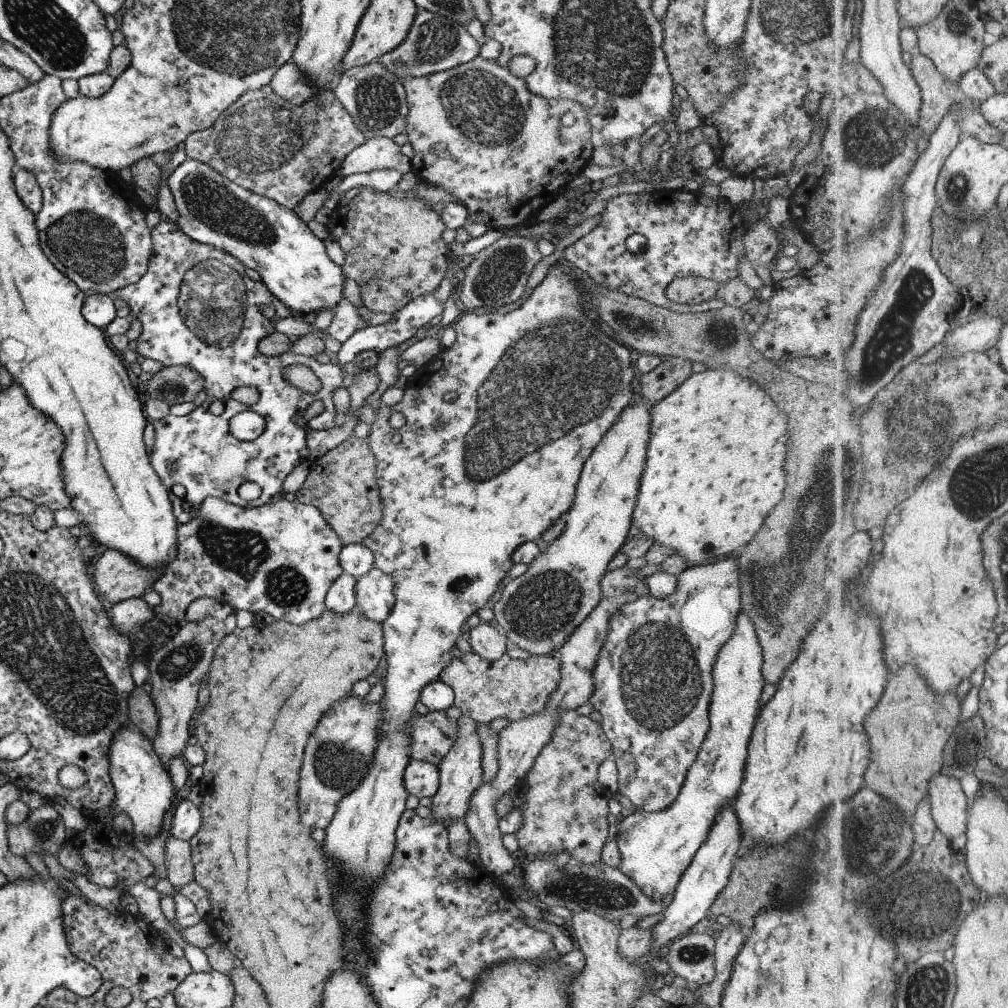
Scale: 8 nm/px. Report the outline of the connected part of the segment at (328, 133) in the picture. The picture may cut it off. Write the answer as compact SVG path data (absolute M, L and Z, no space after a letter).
M267 84L238 96L209 128L186 136L183 148L187 157L207 163L237 186L292 209L305 194L339 177L341 161L365 141L332 88L323 89L303 104L291 107Z

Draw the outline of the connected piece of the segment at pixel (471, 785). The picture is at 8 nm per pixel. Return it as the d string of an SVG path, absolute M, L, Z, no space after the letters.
M461 714L456 723L458 724L457 738L449 752L436 765L439 773L438 789L431 797L430 803L431 818L441 821L443 826L447 826L455 819L464 818L471 795L483 783L480 763L482 746L476 733L476 722L469 716Z

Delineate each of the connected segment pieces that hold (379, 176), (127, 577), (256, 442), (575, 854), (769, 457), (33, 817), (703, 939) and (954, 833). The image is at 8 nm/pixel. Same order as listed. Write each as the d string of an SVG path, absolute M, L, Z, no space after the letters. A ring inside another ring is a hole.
M377 169L368 173L355 173L341 178L336 186L337 195L342 196L346 190L352 187L368 186L369 188L387 193L389 189L401 180L402 174L393 169Z
M113 549L100 550L94 564L93 588L107 603L138 597L160 575L155 569L140 567L138 562Z
M169 220L159 221L150 230L152 240L152 255L149 257L145 274L134 282L123 288L113 291L116 298L122 300L129 307L129 317L139 320L141 333L136 339L134 351L145 359L154 361L161 360L163 366L187 365L196 370L204 380L204 392L206 399L198 407L195 407L189 414L182 417L175 417L167 414L159 420L152 421L154 430L154 443L149 449L148 457L151 468L159 477L161 484L169 490L173 484L181 484L185 494L181 498L169 492L168 497L172 504L172 511L177 523L187 522L193 513L196 513L197 506L206 496L213 496L228 500L230 503L242 507L256 507L268 503L282 493L281 482L294 466L297 466L305 459L309 459L306 450L307 428L320 429L332 428L336 412L332 403L332 392L341 384L341 368L336 364L320 364L313 357L299 356L291 351L284 352L279 356L266 357L259 354L257 345L259 340L273 333L274 322L259 313L261 304L272 304L274 314L279 319L288 317L291 312L285 308L270 292L269 289L259 280L254 281L244 276L243 265L230 254L207 246L203 243L191 240L184 235L178 226ZM293 362L307 364L317 374L322 387L313 394L304 393L292 386L289 386L281 376L283 367ZM237 387L253 387L258 392L258 399L255 404L245 406L230 397L230 392ZM214 400L225 404L221 414L215 416L209 413L207 407ZM319 400L323 404L323 411L312 418L305 420L305 425L298 426L295 423L297 416L303 416L305 409L311 402ZM240 411L253 411L264 420L262 433L250 441L237 440L228 427L229 419ZM169 462L175 462L175 472L167 468ZM242 482L255 482L259 485L261 493L255 499L245 501L237 495L237 487ZM184 498L189 498L192 506L184 510L180 504Z
M562 711L549 742L535 757L523 780L525 788L521 826L516 836L518 858L552 857L567 850L571 859L592 865L600 860L607 840L607 801L610 794L597 780L599 764L610 756L611 748L600 723L589 717Z
M705 369L701 373L691 373L677 388L673 389L665 398L657 401L650 408L650 437L646 448L646 457L639 481L635 508L631 515L631 522L646 538L652 538L657 544L671 548L675 555L679 555L689 564L712 563L723 557L736 555L753 538L762 527L768 512L782 499L785 482L783 464L785 460L785 442L787 442L786 415L777 410L769 395L745 377L715 369Z
M48 802L39 808L30 810L30 813L19 824L7 824L7 846L9 852L18 857L24 857L28 852L33 852L41 859L45 853L50 853L56 858L55 853L59 852L59 848L65 843L65 833L63 832L65 832L65 828L61 817L55 812L51 803Z
M694 931L687 932L685 935L672 940L668 945L669 953L665 957L666 962L669 964L669 970L672 970L675 975L684 978L688 985L691 987L694 984L697 986L706 985L714 977L714 938L706 933L698 934Z
M939 770L933 774L930 780L928 794L938 830L944 832L951 841L965 835L968 827L968 808L970 806L967 805L967 796L961 788L959 779L955 779Z

